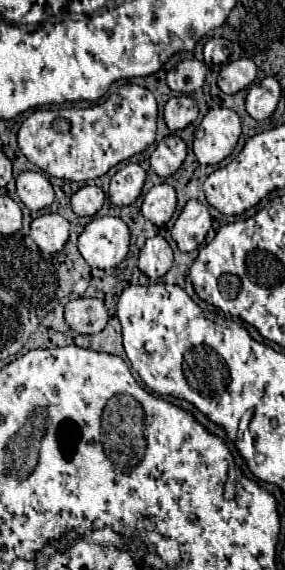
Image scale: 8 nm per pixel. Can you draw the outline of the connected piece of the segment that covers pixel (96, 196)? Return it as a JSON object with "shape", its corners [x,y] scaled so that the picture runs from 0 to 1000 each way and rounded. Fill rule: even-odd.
{"shape":[[[291,326],[249,344],[249,368],[270,379],[326,379],[354,368],[368,354],[368,337],[347,326]]]}

